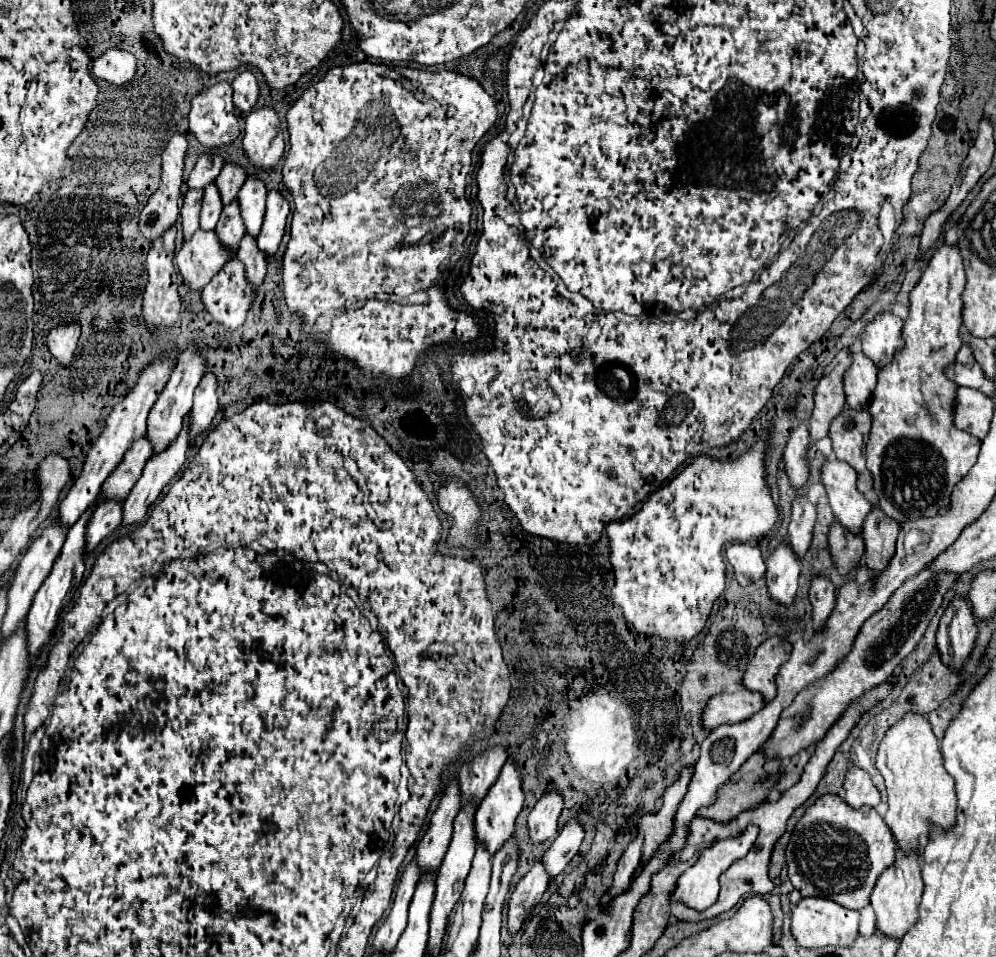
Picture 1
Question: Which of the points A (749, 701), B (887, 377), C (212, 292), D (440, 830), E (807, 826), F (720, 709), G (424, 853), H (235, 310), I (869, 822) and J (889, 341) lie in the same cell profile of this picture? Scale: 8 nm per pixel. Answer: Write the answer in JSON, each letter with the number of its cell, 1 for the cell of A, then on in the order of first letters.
{"A":1,"B":2,"C":3,"D":4,"E":5,"F":1,"G":4,"H":3,"I":5,"J":6}

